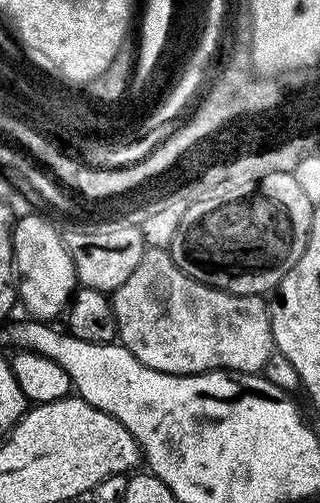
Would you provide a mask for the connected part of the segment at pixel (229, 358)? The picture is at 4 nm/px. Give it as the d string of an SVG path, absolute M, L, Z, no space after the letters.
M145 248L142 263L134 267L133 274L122 287L114 290L110 300L119 344L154 371L179 377L213 371L259 374L274 352L272 315L269 306L264 306L263 296L243 297L198 283L198 279L190 279L190 275L176 266L167 248Z

